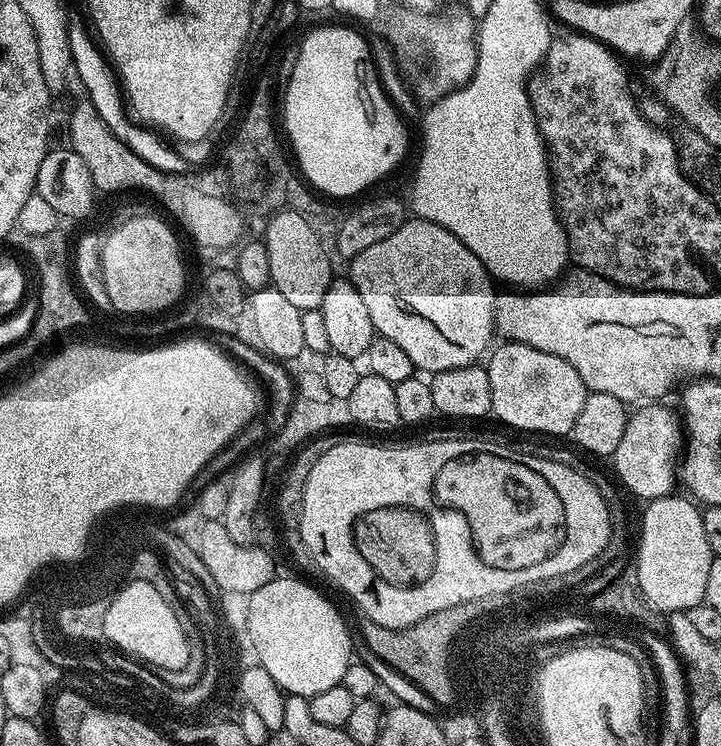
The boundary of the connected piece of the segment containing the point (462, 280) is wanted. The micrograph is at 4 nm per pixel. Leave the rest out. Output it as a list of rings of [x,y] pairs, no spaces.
[[[405,219],[404,225],[394,230],[390,238],[382,238],[382,242],[366,246],[362,254],[351,257],[350,264],[350,279],[358,294],[362,294],[370,322],[374,322],[379,335],[400,347],[402,354],[410,358],[413,369],[428,372],[424,374],[467,370],[479,361],[476,359],[480,355],[483,357],[493,347],[497,285],[478,257],[458,237],[450,234],[450,230],[429,220]]]

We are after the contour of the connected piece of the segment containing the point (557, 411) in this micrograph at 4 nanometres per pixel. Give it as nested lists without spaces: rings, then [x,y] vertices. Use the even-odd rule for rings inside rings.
[[[515,342],[501,345],[486,360],[494,416],[520,432],[544,432],[559,438],[571,433],[589,394],[582,378],[578,378],[578,370],[566,358],[546,354],[534,346]]]

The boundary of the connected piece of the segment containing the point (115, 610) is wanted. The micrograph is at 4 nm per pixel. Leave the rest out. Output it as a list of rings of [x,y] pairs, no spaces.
[[[146,581],[135,582],[135,588],[122,590],[119,598],[114,598],[112,612],[106,613],[106,635],[112,636],[112,646],[121,653],[140,652],[153,669],[165,668],[168,672],[176,672],[188,664],[192,656],[192,648],[188,645],[189,633],[178,624],[178,618],[172,606],[168,605],[162,595]]]

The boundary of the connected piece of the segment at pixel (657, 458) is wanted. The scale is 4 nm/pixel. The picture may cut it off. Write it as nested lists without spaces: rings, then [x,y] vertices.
[[[652,402],[647,406],[640,406],[635,409],[628,417],[628,425],[622,434],[622,442],[618,442],[618,450],[610,458],[610,464],[616,467],[615,479],[625,488],[636,496],[641,496],[641,501],[657,500],[669,495],[672,488],[678,484],[678,445],[682,440],[682,432],[678,427],[678,416],[668,408],[662,407],[659,403]]]

